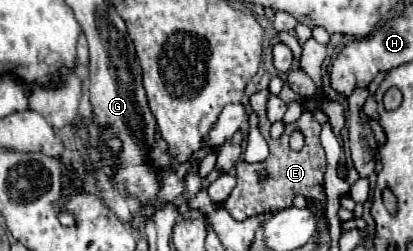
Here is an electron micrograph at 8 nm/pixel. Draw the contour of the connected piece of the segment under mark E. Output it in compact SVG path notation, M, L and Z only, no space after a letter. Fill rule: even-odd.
M260 90L250 96L250 106L256 112L256 116L260 118L260 132L270 146L270 156L264 162L266 168L262 168L262 162L258 162L258 164L238 162L236 164L236 172L238 172L236 188L232 190L232 194L226 200L226 210L236 220L244 220L248 216L268 212L268 210L290 208L292 198L296 194L308 196L312 200L322 200L322 196L324 196L326 156L324 156L324 148L320 144L320 124L316 120L314 122L294 122L294 124L286 126L284 134L278 140L272 140L270 138L270 120L266 116L268 98L270 98L268 90ZM294 130L300 130L304 134L304 148L300 152L292 152L292 148L290 148L290 134Z

